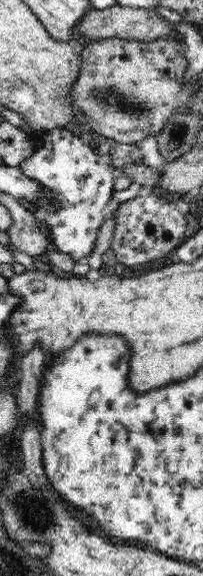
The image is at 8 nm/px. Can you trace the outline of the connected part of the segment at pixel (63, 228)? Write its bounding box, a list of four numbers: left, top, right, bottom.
[21,131,115,263]

